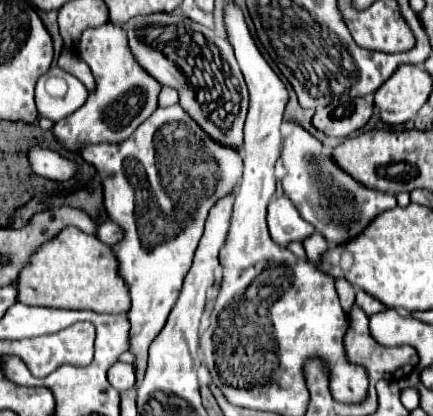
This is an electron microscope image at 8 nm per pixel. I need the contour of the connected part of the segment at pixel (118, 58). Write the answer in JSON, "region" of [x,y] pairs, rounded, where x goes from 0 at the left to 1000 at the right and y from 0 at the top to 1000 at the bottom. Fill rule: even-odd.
{"region":[[[256,53],[196,72],[178,106],[178,125],[182,139],[210,163],[224,197],[224,221],[206,226],[201,245],[182,264],[132,293],[122,322],[145,346],[145,356],[164,365],[182,365],[196,346],[293,337],[307,313],[363,264],[372,202],[335,178],[326,159],[316,159],[316,144],[307,139],[307,125],[293,106],[293,77]]]}

